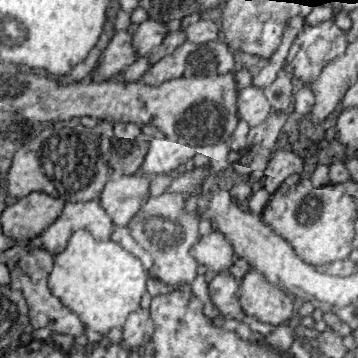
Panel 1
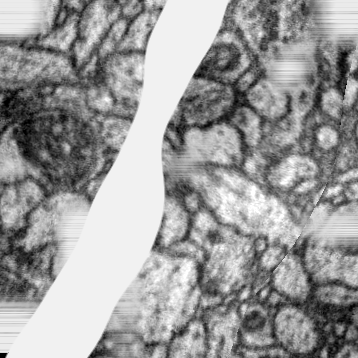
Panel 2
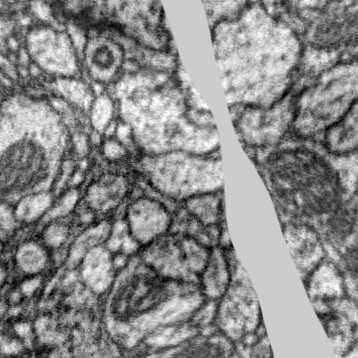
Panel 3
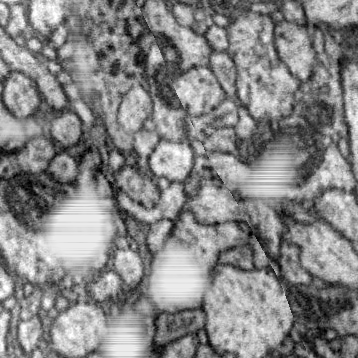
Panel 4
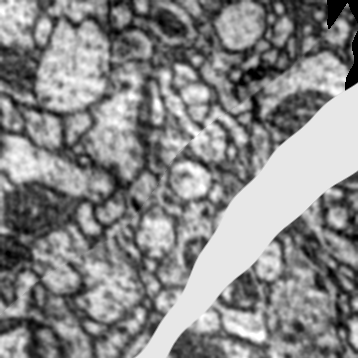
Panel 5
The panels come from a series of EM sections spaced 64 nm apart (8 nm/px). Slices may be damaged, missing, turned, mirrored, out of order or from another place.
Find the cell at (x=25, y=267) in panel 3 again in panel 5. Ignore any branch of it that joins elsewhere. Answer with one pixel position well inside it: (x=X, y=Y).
(x=337, y=216)

